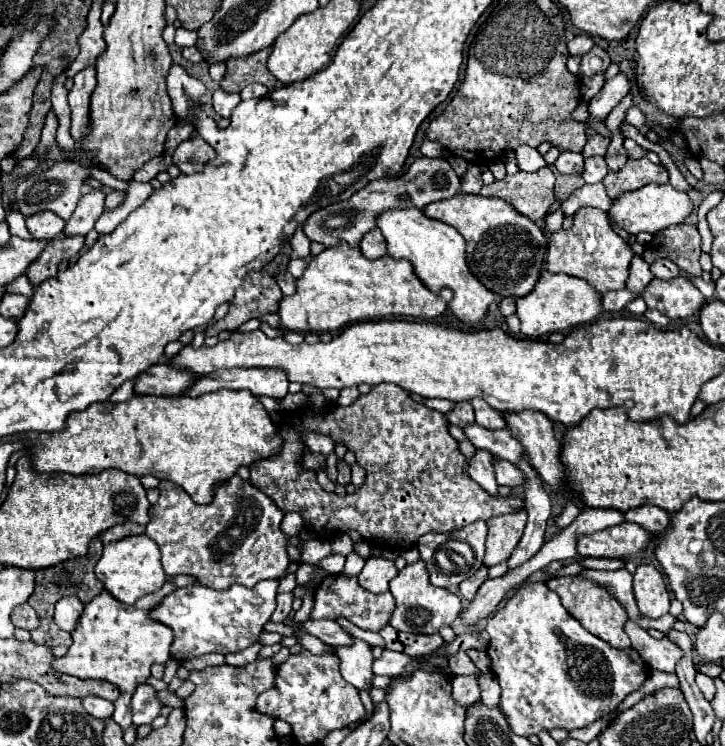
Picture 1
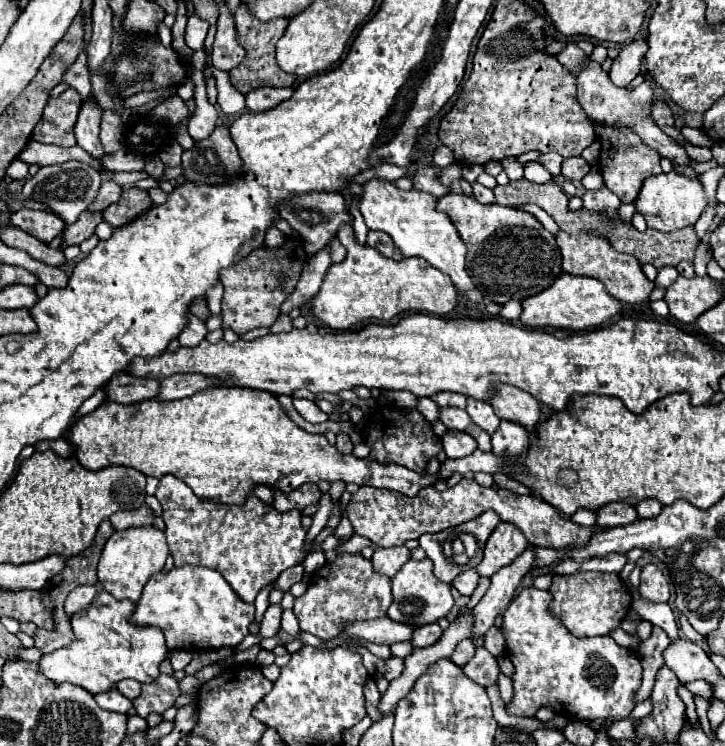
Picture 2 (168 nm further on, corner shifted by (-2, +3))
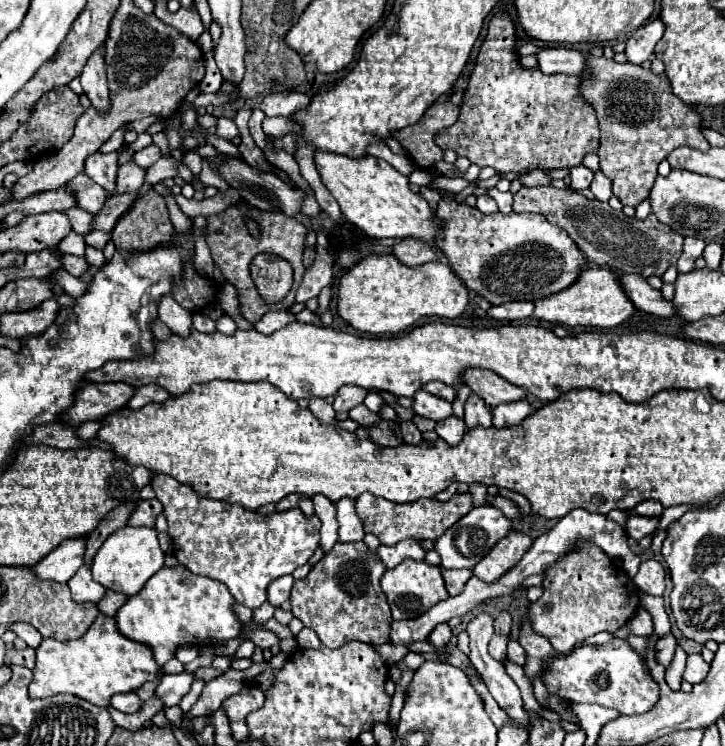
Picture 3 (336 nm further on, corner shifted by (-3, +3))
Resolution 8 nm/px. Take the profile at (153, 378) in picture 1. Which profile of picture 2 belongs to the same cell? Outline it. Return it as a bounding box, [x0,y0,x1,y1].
[106,373,158,405]

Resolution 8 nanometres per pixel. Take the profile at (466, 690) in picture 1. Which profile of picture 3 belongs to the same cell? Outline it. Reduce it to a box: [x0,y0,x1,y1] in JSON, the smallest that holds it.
[489,633,509,661]

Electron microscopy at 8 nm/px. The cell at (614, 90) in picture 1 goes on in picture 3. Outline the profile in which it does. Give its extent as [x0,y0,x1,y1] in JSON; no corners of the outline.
[625,17,665,65]

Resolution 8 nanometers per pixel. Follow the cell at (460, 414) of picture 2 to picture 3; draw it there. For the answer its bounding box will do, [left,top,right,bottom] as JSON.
[413,389,453,421]

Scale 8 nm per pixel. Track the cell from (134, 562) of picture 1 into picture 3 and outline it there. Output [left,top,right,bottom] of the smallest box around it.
[93,527,163,597]

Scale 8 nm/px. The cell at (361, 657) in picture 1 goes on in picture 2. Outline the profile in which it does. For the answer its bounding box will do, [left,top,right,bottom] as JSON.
[364,677,380,721]

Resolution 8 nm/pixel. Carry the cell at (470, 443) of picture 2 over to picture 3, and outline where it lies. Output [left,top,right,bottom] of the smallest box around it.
[435,415,465,445]

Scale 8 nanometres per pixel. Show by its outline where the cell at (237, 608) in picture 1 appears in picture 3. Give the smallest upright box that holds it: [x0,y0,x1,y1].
[115,565,243,667]

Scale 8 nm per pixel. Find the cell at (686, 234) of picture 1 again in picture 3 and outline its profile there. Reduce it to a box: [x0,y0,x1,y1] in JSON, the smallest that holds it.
[513,187,683,279]

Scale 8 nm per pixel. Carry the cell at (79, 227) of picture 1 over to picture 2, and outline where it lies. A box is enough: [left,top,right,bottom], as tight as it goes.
[88,179,122,211]

